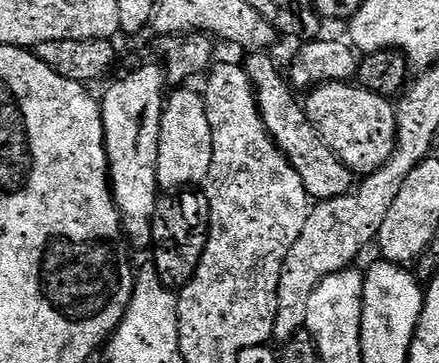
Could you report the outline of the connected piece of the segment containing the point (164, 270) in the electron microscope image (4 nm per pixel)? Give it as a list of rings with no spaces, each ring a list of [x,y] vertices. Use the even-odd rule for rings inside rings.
[[[179,190],[174,194],[158,197],[155,217],[151,220],[149,245],[156,252],[153,267],[158,273],[163,287],[181,290],[195,277],[195,267],[203,256],[207,245],[207,229],[211,227],[209,202],[206,191]]]

